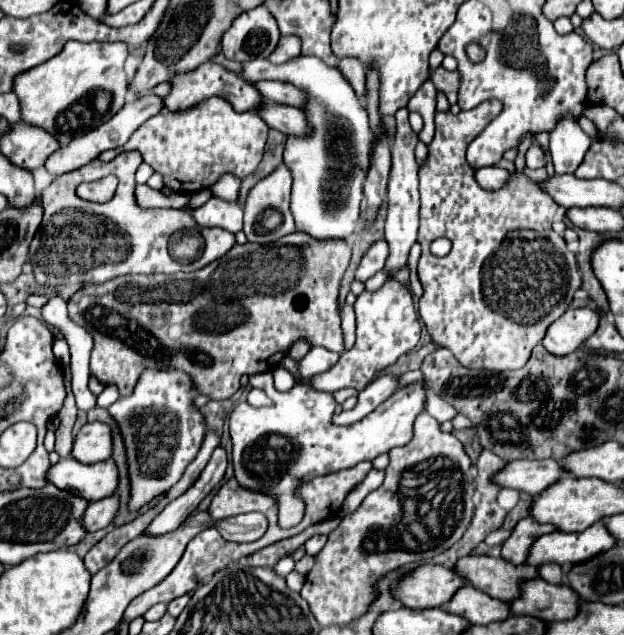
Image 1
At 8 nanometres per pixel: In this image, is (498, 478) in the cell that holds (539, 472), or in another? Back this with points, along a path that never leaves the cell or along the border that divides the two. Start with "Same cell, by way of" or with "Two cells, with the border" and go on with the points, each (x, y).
Same cell, by way of (519, 475)

